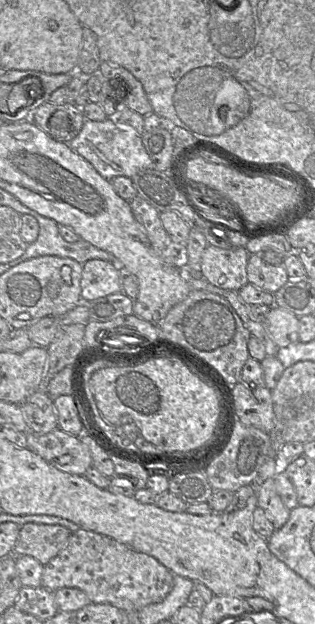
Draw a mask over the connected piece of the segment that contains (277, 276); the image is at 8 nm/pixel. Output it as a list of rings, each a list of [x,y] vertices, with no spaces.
[[[249,254],[247,278],[252,285],[273,294],[289,280],[283,263],[270,265],[257,254]]]

